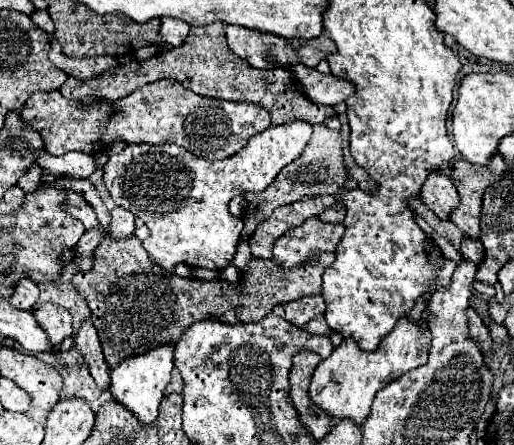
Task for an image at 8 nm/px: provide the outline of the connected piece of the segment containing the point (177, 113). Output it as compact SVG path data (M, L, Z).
M161 78L145 84L115 102L101 100L101 106L93 106L93 110L81 110L77 100L63 98L59 90L37 92L27 98L19 116L35 130L41 130L45 150L53 156L61 156L71 150L87 154L109 150L111 142L123 138L129 144L173 142L201 158L221 160L241 150L253 134L271 126L269 112L261 106L197 96L173 78Z

